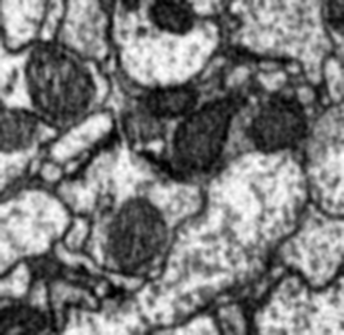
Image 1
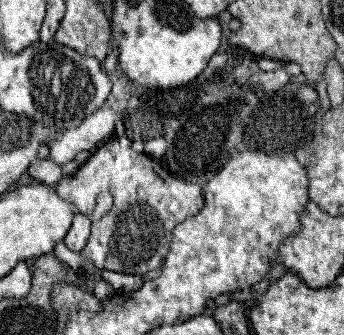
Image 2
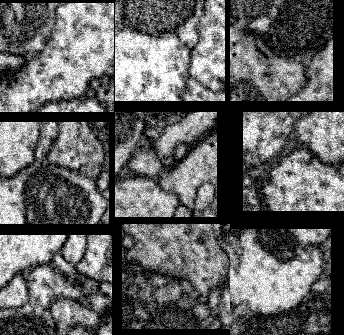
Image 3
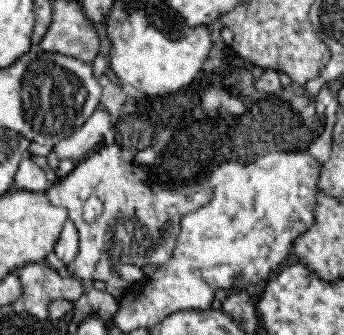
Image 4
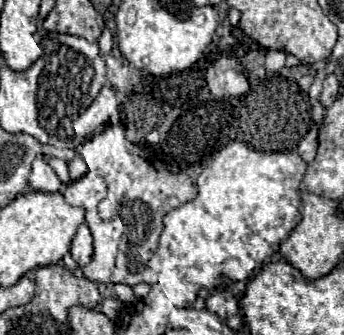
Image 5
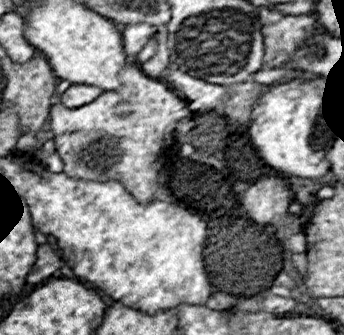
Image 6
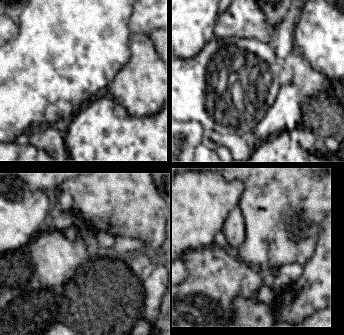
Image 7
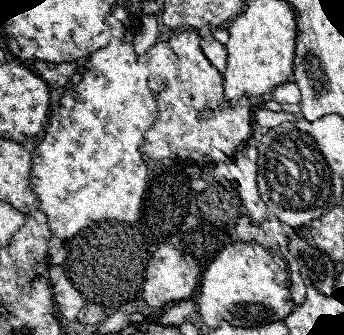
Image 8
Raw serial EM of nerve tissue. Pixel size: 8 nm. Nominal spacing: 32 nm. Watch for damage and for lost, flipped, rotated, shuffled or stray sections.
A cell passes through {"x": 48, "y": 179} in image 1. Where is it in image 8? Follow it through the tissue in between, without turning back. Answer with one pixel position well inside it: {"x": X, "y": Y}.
{"x": 287, "y": 93}

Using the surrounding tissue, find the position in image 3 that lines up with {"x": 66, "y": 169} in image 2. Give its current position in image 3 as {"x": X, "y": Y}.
{"x": 168, "y": 162}

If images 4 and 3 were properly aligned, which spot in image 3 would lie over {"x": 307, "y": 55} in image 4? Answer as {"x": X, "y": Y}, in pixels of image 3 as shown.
{"x": 210, "y": 262}

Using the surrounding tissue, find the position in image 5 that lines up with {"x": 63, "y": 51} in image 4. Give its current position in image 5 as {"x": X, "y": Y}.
{"x": 69, "y": 31}

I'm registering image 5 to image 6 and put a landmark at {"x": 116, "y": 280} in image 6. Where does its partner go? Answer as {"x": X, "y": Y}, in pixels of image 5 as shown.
{"x": 259, "y": 242}

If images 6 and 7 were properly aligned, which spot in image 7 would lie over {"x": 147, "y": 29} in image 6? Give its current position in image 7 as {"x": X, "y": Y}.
{"x": 204, "y": 146}

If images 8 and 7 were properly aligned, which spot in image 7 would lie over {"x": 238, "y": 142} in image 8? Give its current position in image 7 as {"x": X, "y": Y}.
{"x": 272, "y": 142}

